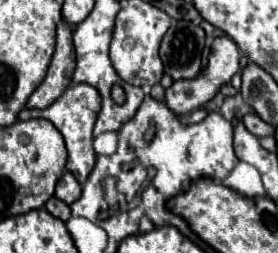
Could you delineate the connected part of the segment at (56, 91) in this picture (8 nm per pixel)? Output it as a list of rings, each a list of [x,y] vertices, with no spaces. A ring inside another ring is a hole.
[[[61,22],[57,26],[57,46],[55,46],[53,60],[49,64],[49,72],[45,80],[39,84],[39,88],[31,94],[27,106],[43,110],[49,104],[53,104],[61,96],[61,92],[65,92],[65,88],[71,84],[73,72],[75,72],[73,38],[67,22]]]

